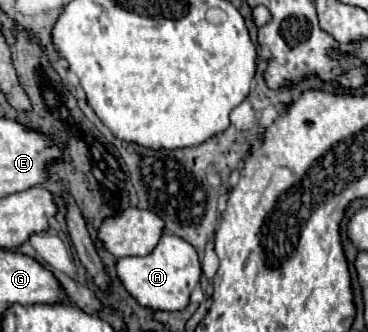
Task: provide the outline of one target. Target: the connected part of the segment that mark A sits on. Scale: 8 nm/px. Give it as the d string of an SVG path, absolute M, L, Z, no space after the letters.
M167 235L159 239L159 245L145 257L121 257L115 265L117 277L127 289L127 293L147 309L161 311L179 311L189 303L189 293L199 285L201 265L197 251L177 235Z

